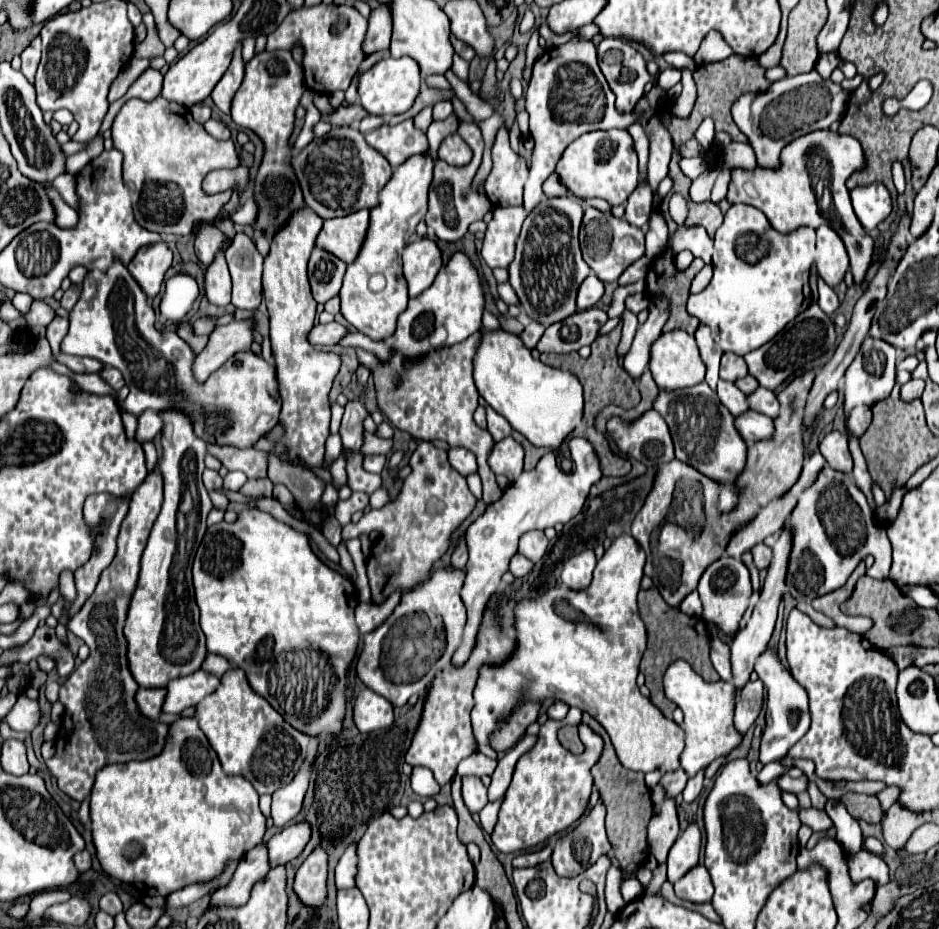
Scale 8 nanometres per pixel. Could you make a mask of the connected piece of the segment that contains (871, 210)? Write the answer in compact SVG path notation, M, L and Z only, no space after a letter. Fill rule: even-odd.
M883 183L865 185L851 191L851 201L857 219L867 231L877 229L881 221L885 221L893 211L891 193Z

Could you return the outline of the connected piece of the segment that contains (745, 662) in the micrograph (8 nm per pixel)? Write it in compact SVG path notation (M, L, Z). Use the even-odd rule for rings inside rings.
M783 529L779 541L775 543L773 547L773 561L767 569L767 577L765 577L765 585L763 585L763 591L761 591L761 597L759 597L759 603L755 605L753 609L753 615L749 619L749 623L745 625L745 629L741 629L733 643L731 643L731 663L733 663L733 685L735 687L743 687L747 681L749 681L749 675L753 671L753 665L757 661L757 657L767 649L767 643L771 639L771 633L775 629L775 619L777 619L777 609L779 609L779 603L783 599L783 593L787 591L787 585L785 585L785 577L787 577L787 561L789 561L789 555L791 555L791 529Z

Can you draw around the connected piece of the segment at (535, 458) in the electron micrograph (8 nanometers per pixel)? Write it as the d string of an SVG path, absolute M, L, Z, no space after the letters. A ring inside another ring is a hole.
M513 433L513 437L525 447L525 471L533 469L533 467L539 463L539 459L549 451L549 449L537 449L537 447L531 445L527 439L523 439L521 433Z

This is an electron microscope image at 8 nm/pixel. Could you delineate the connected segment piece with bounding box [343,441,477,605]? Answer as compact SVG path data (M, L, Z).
M423 441L415 453L411 455L411 473L403 481L403 487L399 495L389 501L381 509L371 509L361 517L359 523L349 523L343 527L343 537L359 537L359 535L369 535L371 531L379 531L379 539L373 543L371 555L367 557L367 577L373 593L373 603L381 605L387 597L391 597L397 589L407 591L417 585L421 585L429 575L433 565L445 555L445 551L453 545L453 533L461 527L461 523L471 515L471 511L477 505L475 495L469 491L465 477L459 477L455 469L451 469L447 461L447 451L433 447L431 443Z

